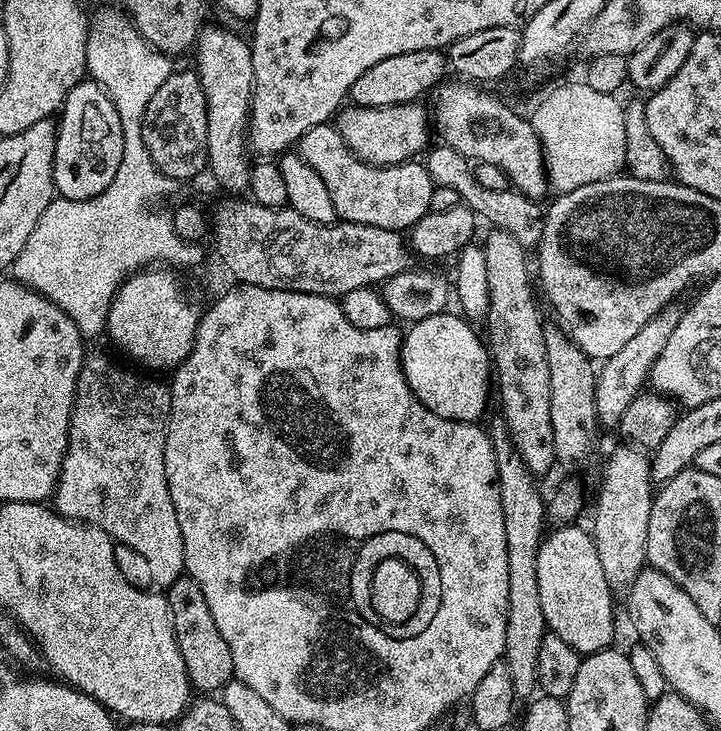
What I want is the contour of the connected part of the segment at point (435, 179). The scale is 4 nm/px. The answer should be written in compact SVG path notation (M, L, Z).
M447 146L439 147L433 147L427 153L428 160L426 159L426 167L433 185L438 188L450 186L450 190L458 190L461 201L467 204L481 221L489 220L492 228L501 228L514 234L514 238L522 242L525 250L535 249L544 233L544 212L539 208L541 205L511 187L506 190L486 190L486 186L478 182L476 169L467 156L458 154L458 150Z

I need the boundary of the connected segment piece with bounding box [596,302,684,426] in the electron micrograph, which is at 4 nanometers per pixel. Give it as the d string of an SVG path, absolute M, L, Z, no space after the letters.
M673 302L657 316L650 318L650 322L646 322L646 326L642 326L642 330L638 330L638 334L634 334L634 338L630 338L622 350L618 350L618 354L599 365L596 374L596 419L601 425L619 425L622 414L626 414L626 406L630 406L630 402L634 402L634 398L645 391L654 362L658 362L658 354L662 354L670 334L674 334L674 326L678 326L684 313L684 308L678 305Z

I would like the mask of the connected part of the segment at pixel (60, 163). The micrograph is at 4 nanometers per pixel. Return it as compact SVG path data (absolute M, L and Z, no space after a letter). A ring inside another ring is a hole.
M85 78L70 90L58 113L54 150L56 191L66 200L94 198L114 182L118 162L122 162L122 122L118 122L118 110L114 110L114 102L99 84Z

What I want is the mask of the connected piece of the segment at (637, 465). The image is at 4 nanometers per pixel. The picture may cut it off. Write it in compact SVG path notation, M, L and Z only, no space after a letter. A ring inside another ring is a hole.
M635 446L623 447L614 449L604 464L596 521L590 527L598 562L602 562L602 574L606 574L610 590L620 598L627 597L628 589L646 567L646 538L654 499L651 459Z

